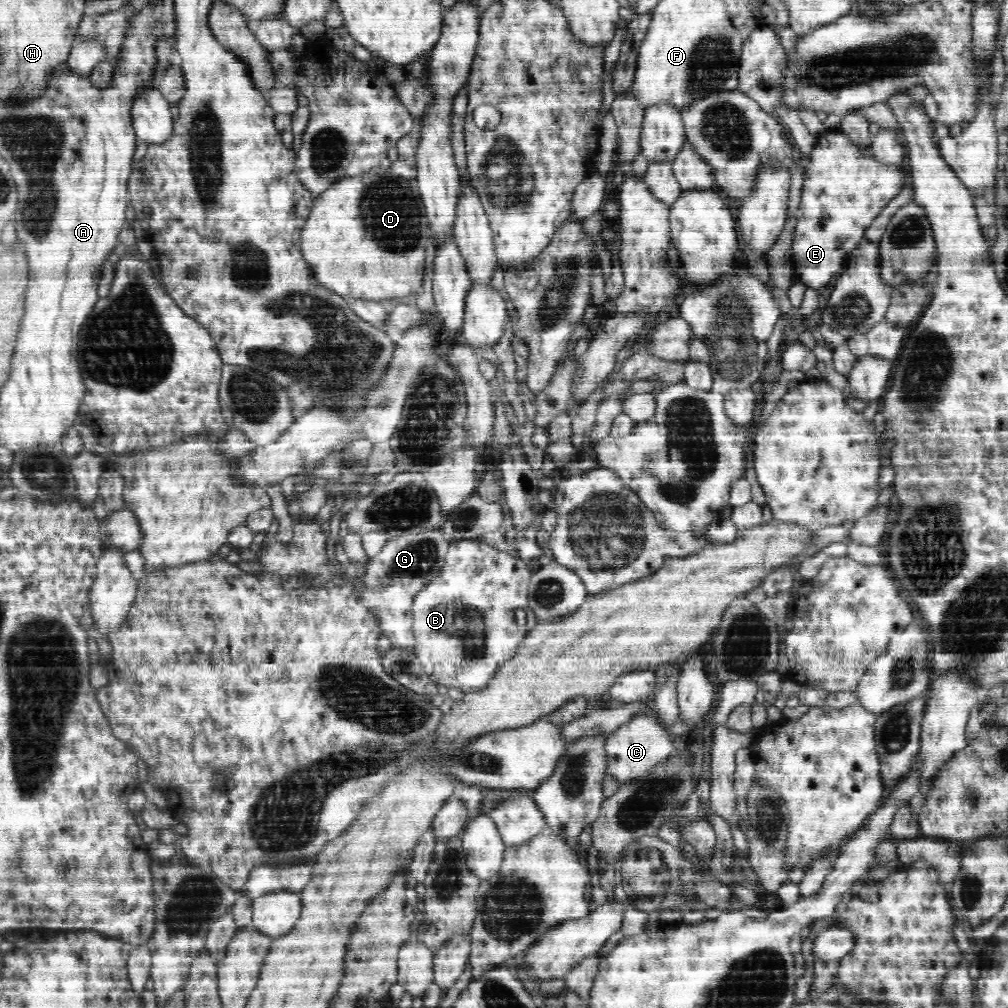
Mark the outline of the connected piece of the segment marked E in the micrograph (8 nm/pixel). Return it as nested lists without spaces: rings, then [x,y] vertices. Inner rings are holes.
[[[842,129],[818,134],[809,158],[791,259],[800,281],[806,287],[819,289],[843,271],[844,256],[864,241],[872,220],[900,194],[907,171],[880,164],[869,148],[862,151]]]

